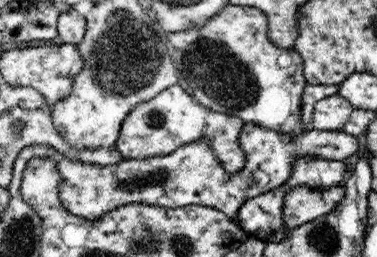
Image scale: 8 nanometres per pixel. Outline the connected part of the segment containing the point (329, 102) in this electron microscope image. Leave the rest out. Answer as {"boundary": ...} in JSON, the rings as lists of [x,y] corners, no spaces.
{"boundary":[[[338,94],[325,97],[314,106],[313,130],[341,131],[353,111],[353,105],[344,97]]]}

